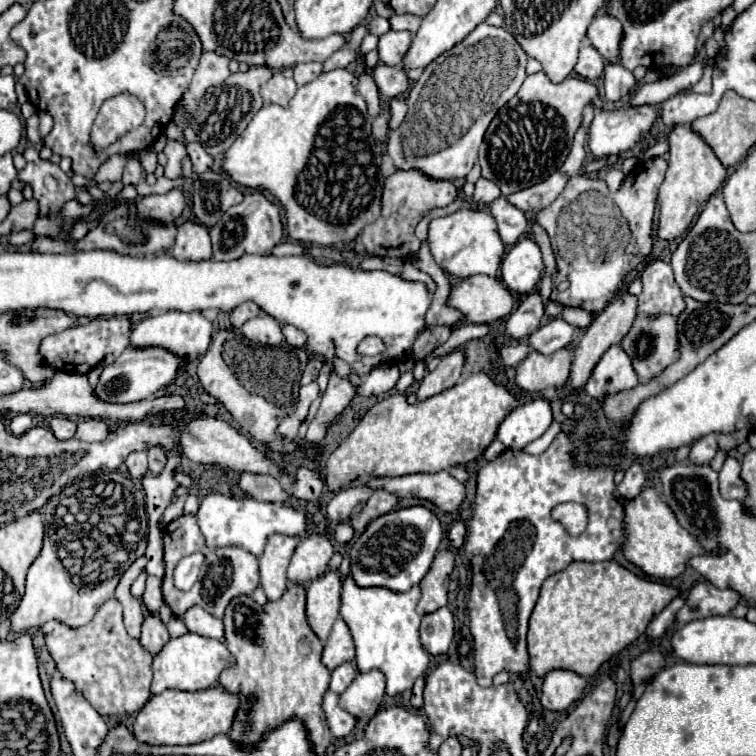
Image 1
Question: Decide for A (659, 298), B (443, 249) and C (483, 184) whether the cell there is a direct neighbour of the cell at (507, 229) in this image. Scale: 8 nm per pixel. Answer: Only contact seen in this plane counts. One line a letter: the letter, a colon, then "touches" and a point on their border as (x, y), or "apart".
A: apart
B: touches (497, 227)
C: touches (494, 200)

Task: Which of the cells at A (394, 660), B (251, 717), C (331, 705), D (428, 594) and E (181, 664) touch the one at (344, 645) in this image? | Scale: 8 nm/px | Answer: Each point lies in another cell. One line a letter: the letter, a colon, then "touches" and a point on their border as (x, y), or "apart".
A: touches (351, 636)
B: touches (321, 659)
C: apart
D: apart
E: apart

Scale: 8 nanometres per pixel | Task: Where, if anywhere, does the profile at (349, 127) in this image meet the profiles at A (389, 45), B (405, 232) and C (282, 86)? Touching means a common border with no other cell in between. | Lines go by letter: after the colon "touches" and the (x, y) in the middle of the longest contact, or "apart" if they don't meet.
A: apart
B: touches (380, 207)
C: touches (280, 104)

